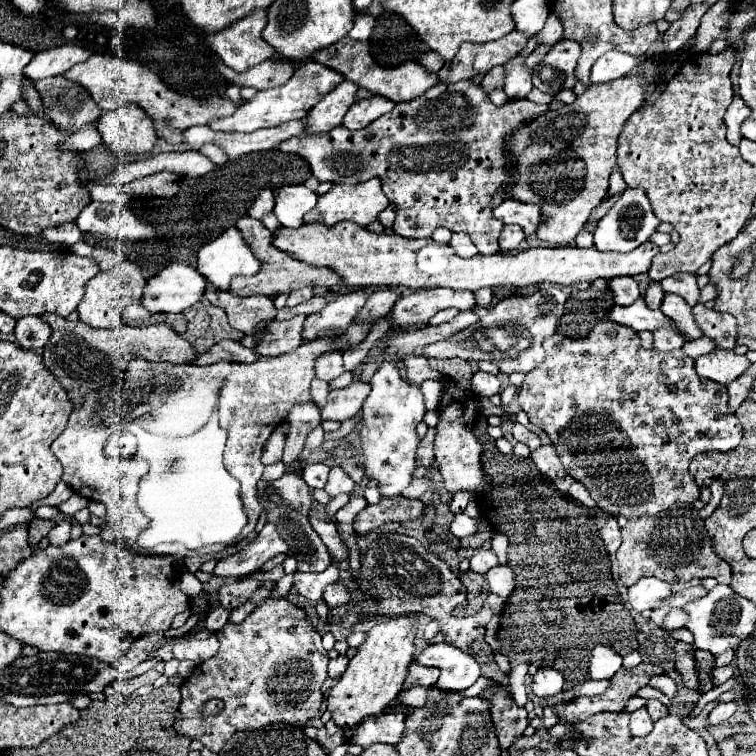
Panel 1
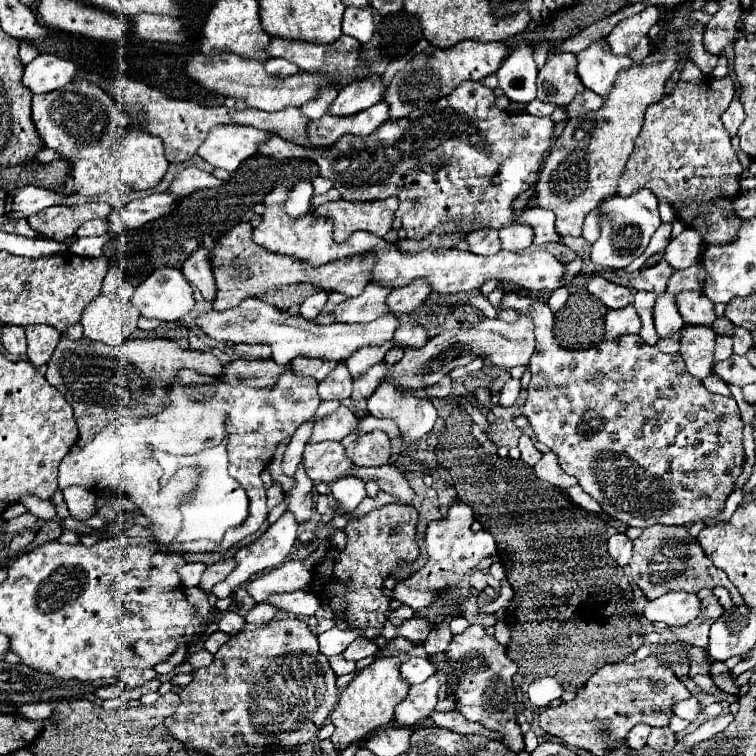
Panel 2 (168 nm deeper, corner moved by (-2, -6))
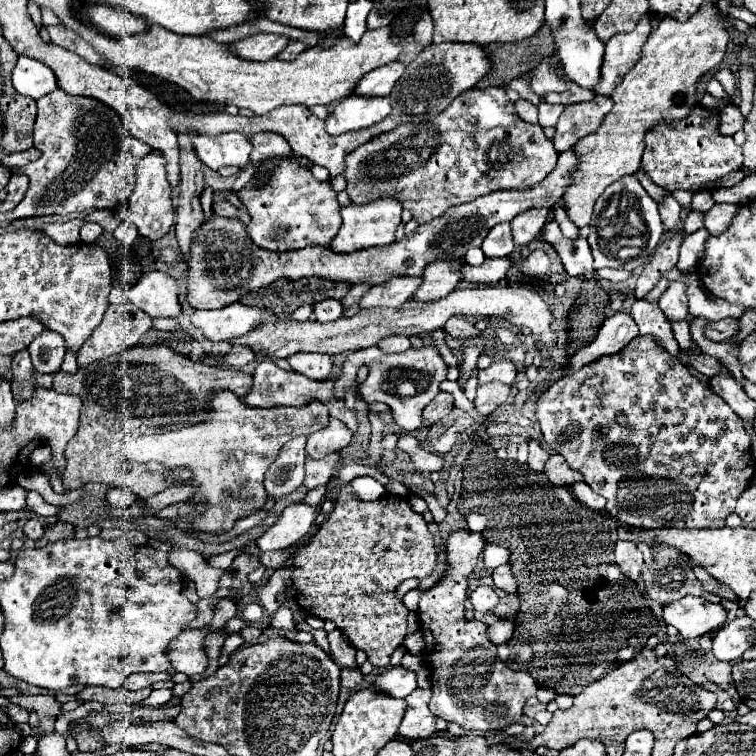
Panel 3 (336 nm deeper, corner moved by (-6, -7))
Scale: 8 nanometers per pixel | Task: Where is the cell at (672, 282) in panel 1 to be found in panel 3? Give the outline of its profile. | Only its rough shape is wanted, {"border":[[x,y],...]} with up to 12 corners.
{"border":[[737,319],[707,321],[705,337],[727,341],[737,333]]}

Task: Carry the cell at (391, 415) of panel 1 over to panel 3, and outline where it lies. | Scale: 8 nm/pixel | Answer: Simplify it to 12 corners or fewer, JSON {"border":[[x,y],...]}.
{"border":[[403,335],[387,337],[377,343],[381,351],[407,351],[409,339]]}

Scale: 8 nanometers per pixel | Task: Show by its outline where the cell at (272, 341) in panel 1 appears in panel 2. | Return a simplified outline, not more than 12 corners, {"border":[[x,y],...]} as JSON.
{"border":[[235,344],[239,358],[271,358],[267,344]]}

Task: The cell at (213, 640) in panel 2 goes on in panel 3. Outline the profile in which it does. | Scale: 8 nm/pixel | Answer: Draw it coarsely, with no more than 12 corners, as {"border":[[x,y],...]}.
{"border":[[237,633],[227,635],[221,653],[231,655],[243,645]]}

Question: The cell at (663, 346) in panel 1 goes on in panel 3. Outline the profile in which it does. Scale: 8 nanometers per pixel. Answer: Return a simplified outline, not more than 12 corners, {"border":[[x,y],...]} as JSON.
{"border":[[671,281],[659,307],[671,323],[687,319],[683,281]]}

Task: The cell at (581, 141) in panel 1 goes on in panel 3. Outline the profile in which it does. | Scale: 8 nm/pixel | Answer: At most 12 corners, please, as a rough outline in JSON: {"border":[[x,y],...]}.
{"border":[[715,7],[665,17],[613,91],[563,209],[579,229],[639,169],[643,135],[685,117],[723,59]]}

